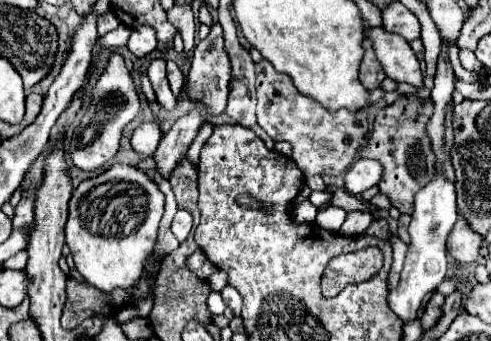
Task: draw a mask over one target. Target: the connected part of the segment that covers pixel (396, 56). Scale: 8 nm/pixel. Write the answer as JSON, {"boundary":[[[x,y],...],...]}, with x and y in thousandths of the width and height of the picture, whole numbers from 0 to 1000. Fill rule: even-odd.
{"boundary":[[[747,79],[743,109],[756,114],[768,179],[780,191],[780,208],[792,232],[809,243],[841,249],[853,267],[866,255],[853,179],[825,114],[817,114],[813,103],[788,97],[776,79]]]}

